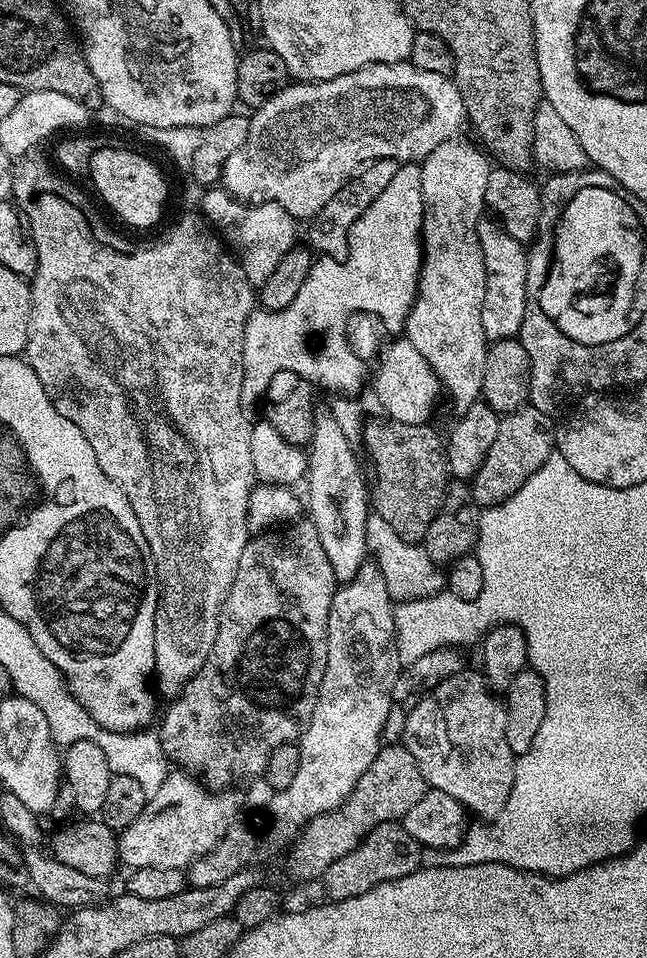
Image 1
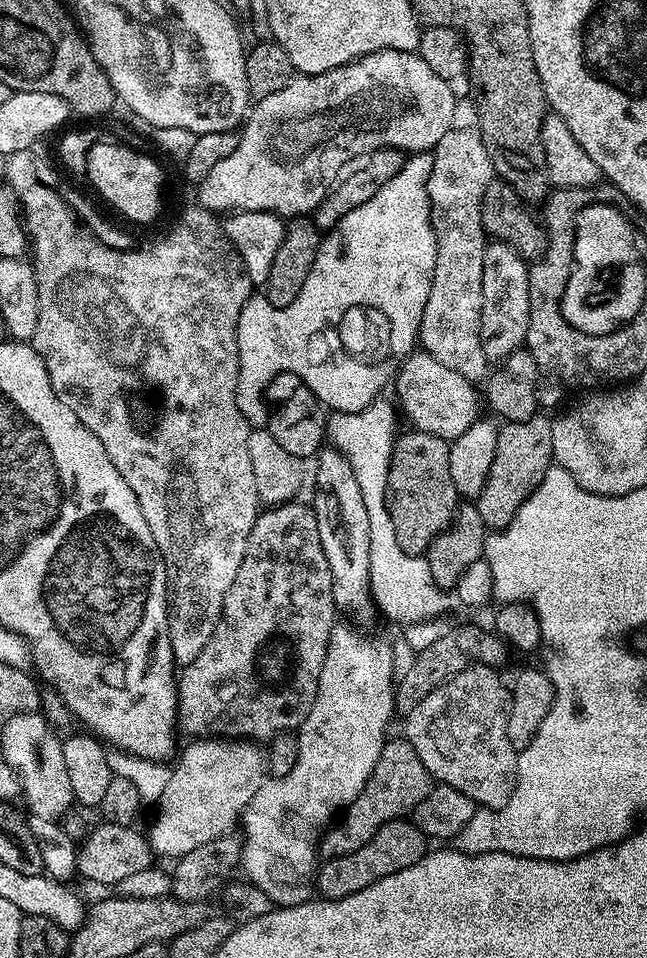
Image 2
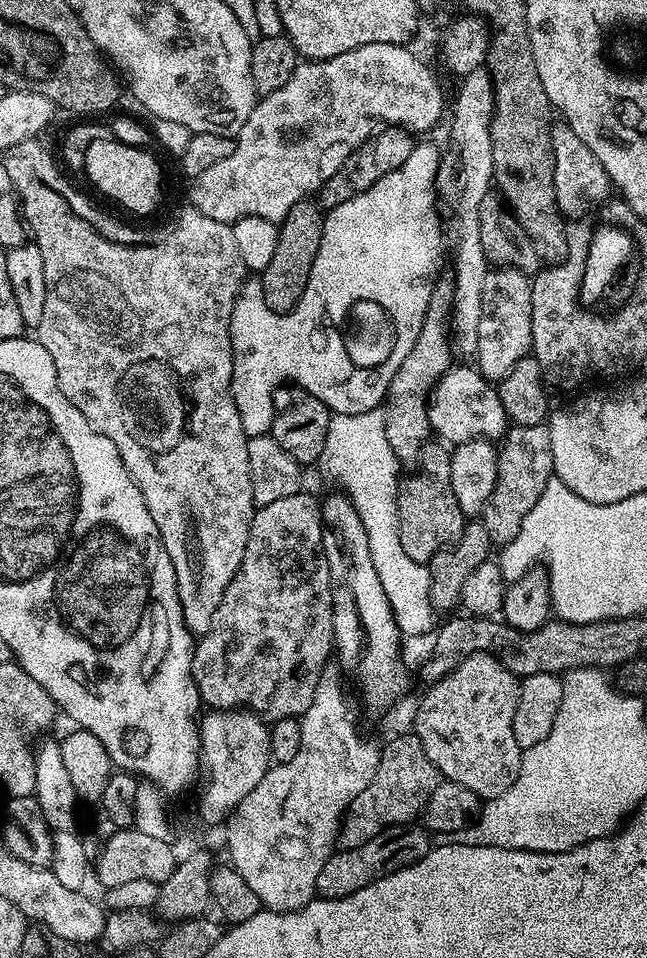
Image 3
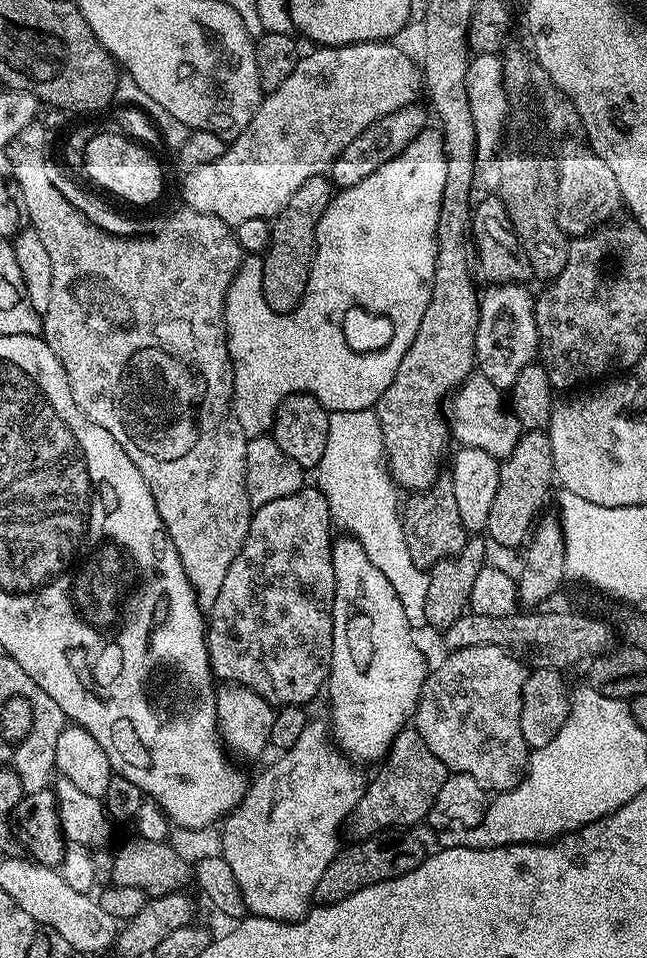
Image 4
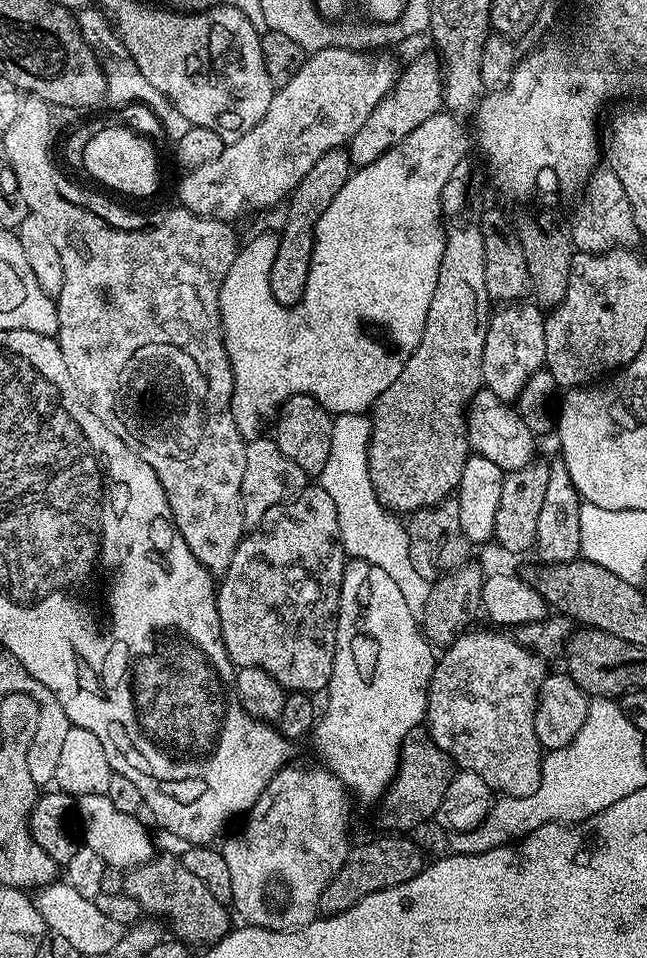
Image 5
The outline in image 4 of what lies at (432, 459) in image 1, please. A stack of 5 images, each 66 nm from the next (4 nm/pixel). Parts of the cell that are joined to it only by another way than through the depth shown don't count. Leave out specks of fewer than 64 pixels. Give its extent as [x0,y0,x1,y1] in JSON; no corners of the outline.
[402,478,470,570]

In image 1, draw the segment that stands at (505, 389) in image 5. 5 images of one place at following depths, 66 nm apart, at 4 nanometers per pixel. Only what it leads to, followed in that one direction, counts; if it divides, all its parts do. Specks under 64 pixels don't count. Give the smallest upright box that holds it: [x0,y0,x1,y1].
[476,219,528,342]

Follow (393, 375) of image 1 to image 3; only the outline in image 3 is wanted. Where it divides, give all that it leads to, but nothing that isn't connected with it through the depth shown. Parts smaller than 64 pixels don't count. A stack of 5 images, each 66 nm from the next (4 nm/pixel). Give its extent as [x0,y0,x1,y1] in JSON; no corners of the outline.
[428,366,510,446]

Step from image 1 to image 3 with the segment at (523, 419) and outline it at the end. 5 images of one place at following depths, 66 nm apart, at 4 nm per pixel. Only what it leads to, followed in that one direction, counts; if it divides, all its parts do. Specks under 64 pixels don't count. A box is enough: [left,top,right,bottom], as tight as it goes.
[482,423,554,545]

